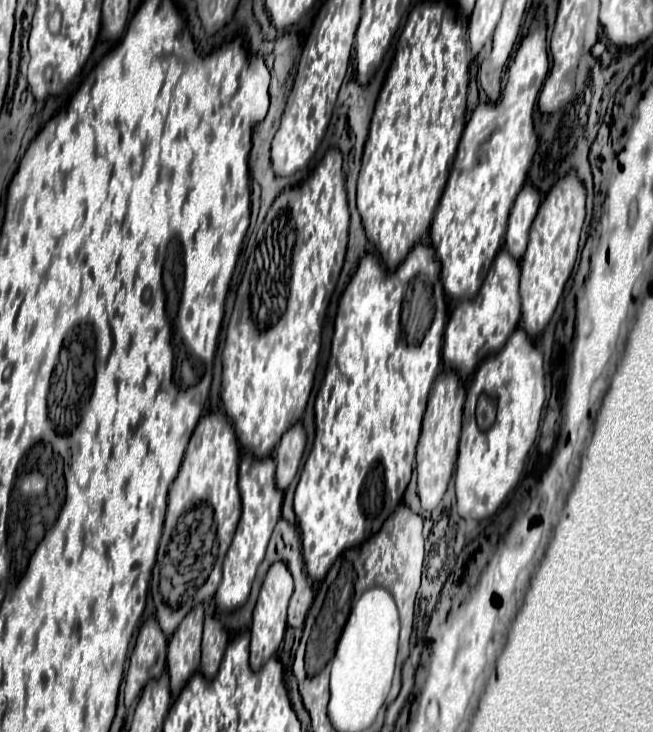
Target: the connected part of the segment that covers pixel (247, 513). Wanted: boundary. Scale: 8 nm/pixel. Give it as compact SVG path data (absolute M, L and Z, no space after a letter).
M252 454L242 456L240 472L238 472L242 516L240 516L236 534L232 538L232 544L226 552L226 558L222 564L222 582L214 596L220 612L230 612L246 602L252 580L256 576L256 568L264 560L264 552L266 552L270 534L276 526L276 520L280 518L280 508L282 508L282 492L278 492L278 488L276 488L274 472L276 472L276 462L272 456L266 456L266 458L256 458Z

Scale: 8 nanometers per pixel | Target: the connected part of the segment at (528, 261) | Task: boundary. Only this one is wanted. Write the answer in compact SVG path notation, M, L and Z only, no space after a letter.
M568 172L560 178L546 198L542 200L538 214L530 228L530 242L520 260L520 298L522 298L522 328L530 336L538 336L544 326L550 322L558 300L562 296L564 284L568 282L576 256L578 256L578 240L584 224L584 202L586 190L578 180L576 172Z

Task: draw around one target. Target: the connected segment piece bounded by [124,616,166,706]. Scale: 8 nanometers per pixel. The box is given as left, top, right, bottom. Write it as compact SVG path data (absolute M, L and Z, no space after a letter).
M150 616L138 630L138 638L130 656L124 698L126 706L130 706L144 684L152 678L158 678L166 664L166 636L162 634L158 620Z

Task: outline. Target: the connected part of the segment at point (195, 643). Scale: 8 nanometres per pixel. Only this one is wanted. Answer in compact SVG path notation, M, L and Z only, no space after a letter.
M204 604L194 606L180 622L168 642L168 674L172 694L178 696L182 686L200 666L200 638L204 622Z

